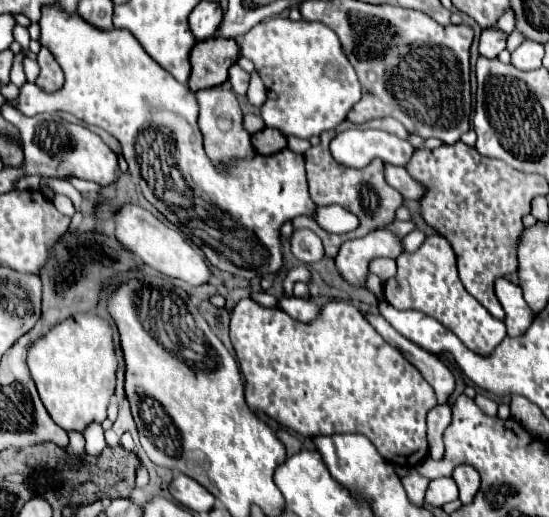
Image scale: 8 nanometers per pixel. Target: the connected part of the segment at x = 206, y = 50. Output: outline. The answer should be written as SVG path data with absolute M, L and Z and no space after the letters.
M215 37L211 41L201 41L191 49L191 77L189 89L193 93L201 89L211 89L227 81L229 67L237 61L239 47L233 39Z

